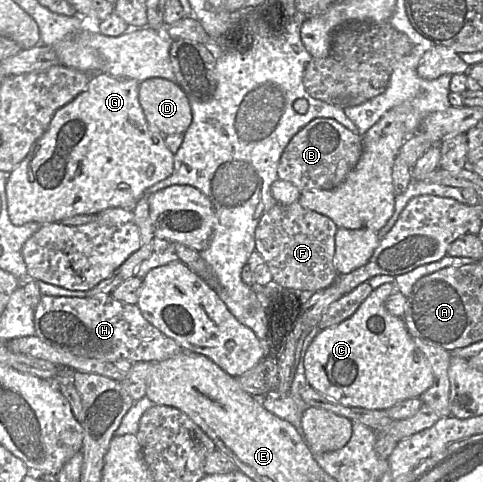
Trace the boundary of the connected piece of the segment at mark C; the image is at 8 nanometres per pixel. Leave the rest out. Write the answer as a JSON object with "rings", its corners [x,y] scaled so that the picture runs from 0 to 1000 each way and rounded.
{"rings":[[[816,587],[789,591],[770,604],[727,658],[698,676],[660,687],[629,743],[638,799],[712,842],[766,851],[801,851],[834,830],[867,826],[896,799],[892,759],[859,714],[841,670],[799,641],[801,618],[820,602]]]}

